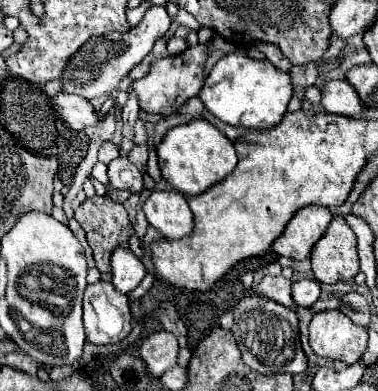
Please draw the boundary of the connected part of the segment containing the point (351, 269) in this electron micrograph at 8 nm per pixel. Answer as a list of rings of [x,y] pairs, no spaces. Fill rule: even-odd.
[[[345,215],[333,217],[327,233],[313,247],[311,263],[319,283],[345,281],[359,273],[357,235],[347,225]]]

